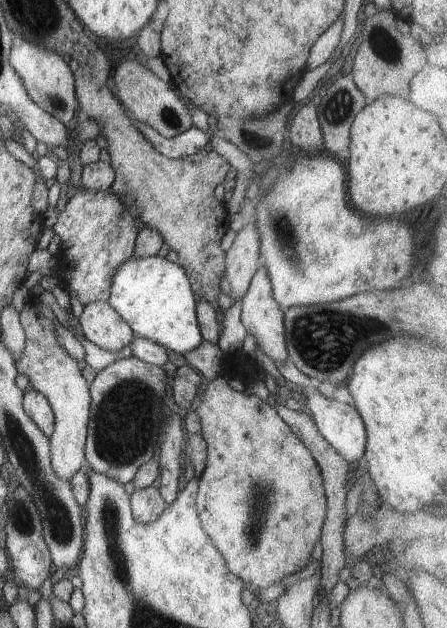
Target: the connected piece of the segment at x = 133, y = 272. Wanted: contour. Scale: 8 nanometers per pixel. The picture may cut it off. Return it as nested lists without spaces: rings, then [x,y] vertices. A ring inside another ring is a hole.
[[[128,257],[116,267],[108,304],[128,323],[134,336],[160,343],[183,355],[203,340],[195,315],[196,300],[184,269],[162,257]]]

